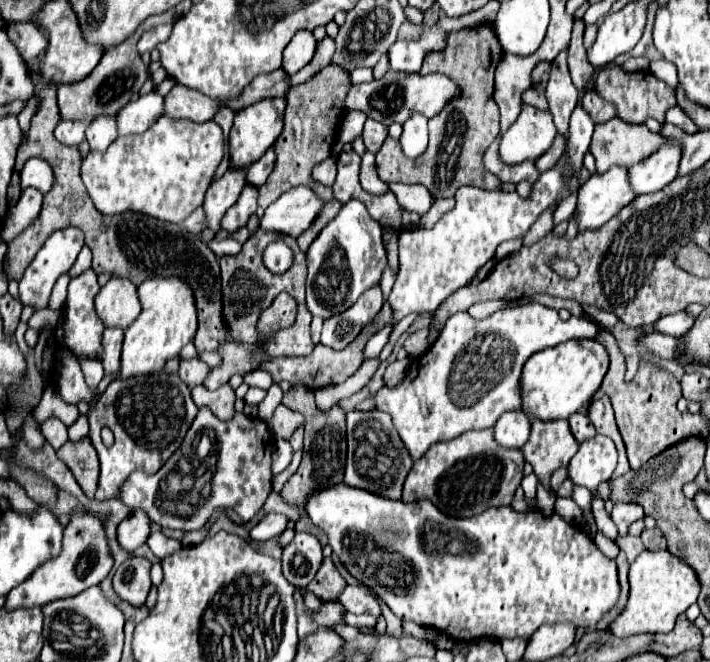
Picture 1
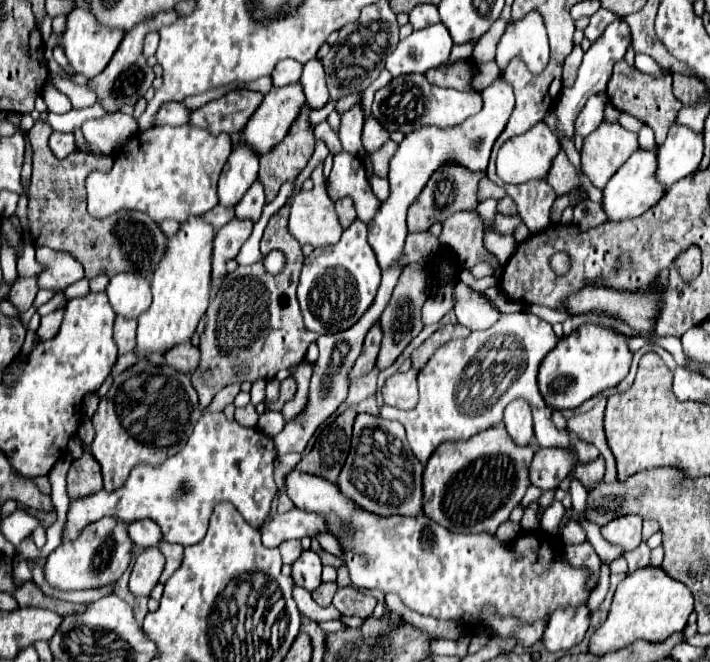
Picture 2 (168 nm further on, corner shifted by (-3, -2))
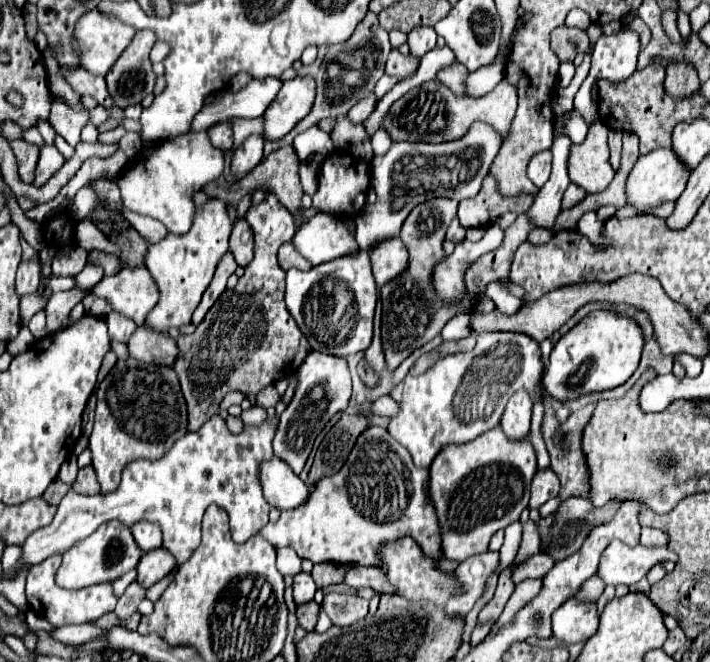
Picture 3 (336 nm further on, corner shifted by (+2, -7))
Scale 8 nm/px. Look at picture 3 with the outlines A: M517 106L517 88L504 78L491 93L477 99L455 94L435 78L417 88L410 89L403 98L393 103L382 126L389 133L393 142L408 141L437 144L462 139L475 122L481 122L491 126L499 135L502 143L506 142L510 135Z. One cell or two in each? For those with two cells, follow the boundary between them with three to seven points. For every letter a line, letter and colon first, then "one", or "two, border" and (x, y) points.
A: one

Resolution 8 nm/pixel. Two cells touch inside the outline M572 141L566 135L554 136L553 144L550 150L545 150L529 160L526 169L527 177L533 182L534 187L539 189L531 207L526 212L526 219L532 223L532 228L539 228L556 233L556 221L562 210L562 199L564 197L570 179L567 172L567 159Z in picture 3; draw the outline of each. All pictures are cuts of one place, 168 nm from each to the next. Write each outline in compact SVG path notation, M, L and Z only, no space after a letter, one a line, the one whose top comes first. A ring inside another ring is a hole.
M566 135L554 136L550 152L552 153L552 171L549 180L539 189L531 207L526 212L526 219L532 228L539 228L556 233L556 221L562 210L564 197L570 179L567 172L567 159L572 141Z
M545 150L529 160L529 165L526 169L527 177L533 182L536 189L542 189L547 183L552 171L552 153L550 150Z

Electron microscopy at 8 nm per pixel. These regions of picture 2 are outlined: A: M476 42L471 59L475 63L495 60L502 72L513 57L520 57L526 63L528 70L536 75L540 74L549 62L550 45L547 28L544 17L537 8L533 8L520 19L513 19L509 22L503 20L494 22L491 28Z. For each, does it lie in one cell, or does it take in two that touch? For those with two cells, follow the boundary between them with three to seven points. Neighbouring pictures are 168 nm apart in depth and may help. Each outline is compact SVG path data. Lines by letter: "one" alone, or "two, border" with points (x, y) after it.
A: two, border (507, 22), (496, 44), (495, 59)

